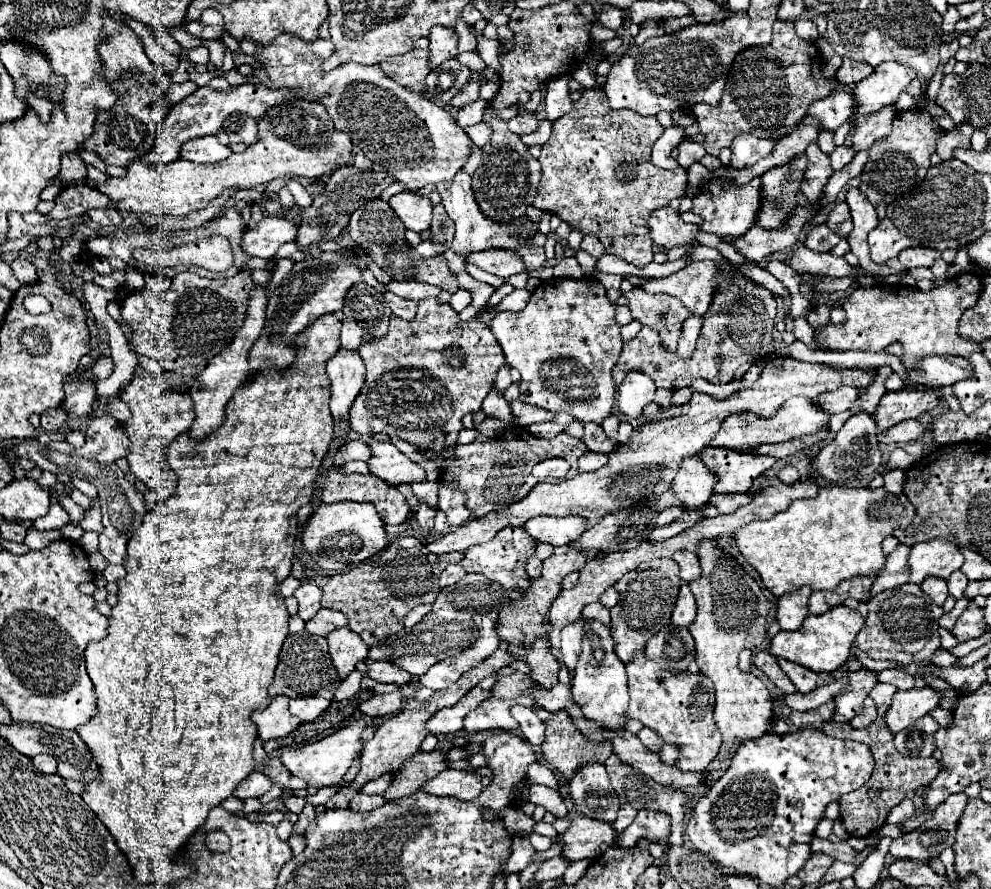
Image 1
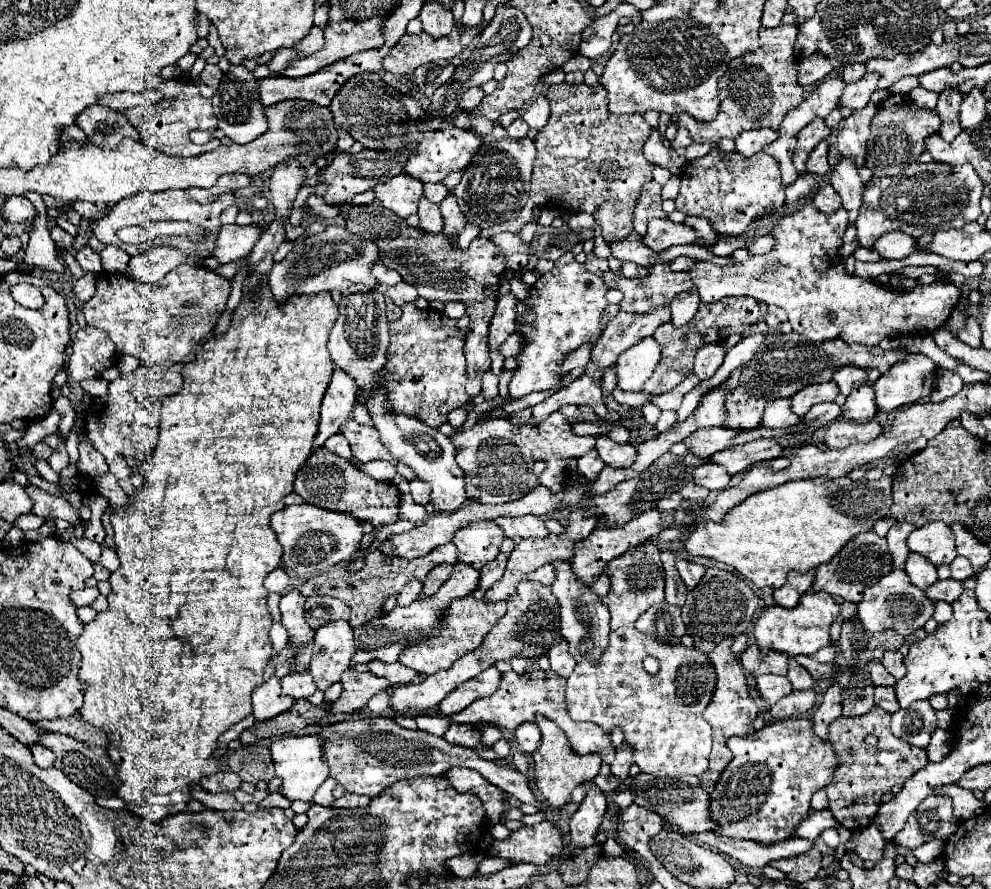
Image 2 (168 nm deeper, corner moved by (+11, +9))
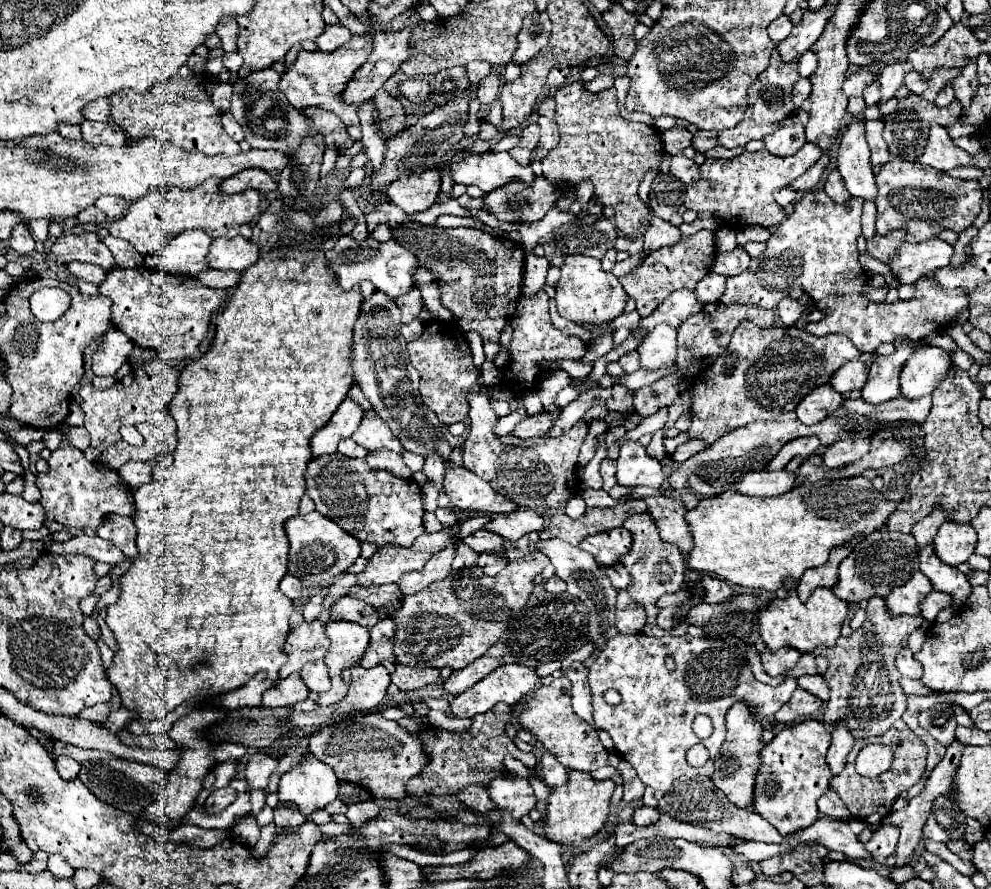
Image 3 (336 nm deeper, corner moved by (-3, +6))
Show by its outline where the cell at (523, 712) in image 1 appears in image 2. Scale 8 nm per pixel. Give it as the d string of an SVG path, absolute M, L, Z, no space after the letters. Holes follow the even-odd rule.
M534 722L520 724L520 728L516 728L514 734L516 734L516 740L520 742L520 746L524 748L526 754L532 754L540 744L540 730Z

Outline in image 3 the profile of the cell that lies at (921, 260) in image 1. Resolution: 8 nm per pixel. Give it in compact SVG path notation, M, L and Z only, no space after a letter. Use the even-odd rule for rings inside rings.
M902 229L890 231L888 235L874 235L872 239L868 239L868 253L878 261L888 263L896 255L896 249L902 245L904 235L906 231Z

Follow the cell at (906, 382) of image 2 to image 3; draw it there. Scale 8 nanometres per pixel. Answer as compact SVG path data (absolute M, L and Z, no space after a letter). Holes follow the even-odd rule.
M922 343L906 361L900 373L900 389L906 399L920 399L930 395L950 369L948 353L940 347Z

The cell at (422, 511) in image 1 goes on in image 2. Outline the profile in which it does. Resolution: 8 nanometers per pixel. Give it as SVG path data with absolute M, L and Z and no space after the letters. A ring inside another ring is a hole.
M418 478L410 482L410 494L412 494L414 502L420 506L426 506L430 502L430 486Z

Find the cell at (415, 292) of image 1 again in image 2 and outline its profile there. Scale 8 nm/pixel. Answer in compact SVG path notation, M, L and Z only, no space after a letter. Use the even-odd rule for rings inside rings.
M400 282L400 284L394 284L394 286L378 284L376 290L382 292L384 296L392 298L396 306L402 306L402 304L406 304L406 302L414 302L414 300L418 298L416 286L412 286L412 284L408 284L408 282Z

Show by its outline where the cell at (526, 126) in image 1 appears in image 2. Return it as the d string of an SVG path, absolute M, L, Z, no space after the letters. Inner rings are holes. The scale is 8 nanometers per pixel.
M516 118L510 126L506 126L506 132L510 138L524 138L528 132L528 124L524 124L522 118Z

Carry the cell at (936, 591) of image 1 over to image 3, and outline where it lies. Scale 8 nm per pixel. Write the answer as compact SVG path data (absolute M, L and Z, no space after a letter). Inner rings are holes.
M932 543L920 549L920 571L932 581L936 591L948 593L952 597L954 607L964 605L972 593L972 587L964 573L960 573L956 567L946 567L946 563L942 563L934 555Z

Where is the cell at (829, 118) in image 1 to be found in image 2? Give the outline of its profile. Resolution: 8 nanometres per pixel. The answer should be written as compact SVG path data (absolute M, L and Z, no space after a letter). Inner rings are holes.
M864 74L864 78L844 84L844 92L840 96L840 104L838 106L846 106L846 108L864 108L870 102L872 92L876 90L876 82L878 76L876 74Z

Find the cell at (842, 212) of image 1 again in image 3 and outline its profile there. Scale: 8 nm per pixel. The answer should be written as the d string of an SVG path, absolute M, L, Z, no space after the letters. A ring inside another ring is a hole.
M830 169L826 175L826 183L824 183L824 191L836 201L836 203L844 203L850 193L846 191L844 183L842 183L842 175L838 173L838 169Z

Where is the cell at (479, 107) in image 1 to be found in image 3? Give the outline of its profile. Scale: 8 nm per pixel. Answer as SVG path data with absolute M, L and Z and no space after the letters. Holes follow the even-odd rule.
M494 71L488 73L488 75L478 83L478 101L480 101L480 105L488 105L488 103L492 103L494 99L498 99L500 87L502 87L500 75L494 73Z

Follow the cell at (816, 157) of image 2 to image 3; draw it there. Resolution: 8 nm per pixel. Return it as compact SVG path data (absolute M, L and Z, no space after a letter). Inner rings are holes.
M824 153L808 171L804 171L798 179L794 179L794 183L790 183L788 189L794 189L794 191L810 191L818 185L818 181L824 177L826 169L828 169L828 163L830 163L830 157Z

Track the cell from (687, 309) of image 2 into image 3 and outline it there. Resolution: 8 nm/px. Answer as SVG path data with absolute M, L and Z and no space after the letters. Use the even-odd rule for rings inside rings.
M710 271L696 287L696 293L698 293L698 299L704 301L704 303L718 303L720 295L724 293L726 289L726 275L718 275L714 271Z

